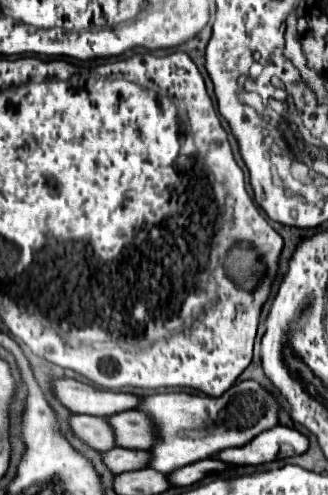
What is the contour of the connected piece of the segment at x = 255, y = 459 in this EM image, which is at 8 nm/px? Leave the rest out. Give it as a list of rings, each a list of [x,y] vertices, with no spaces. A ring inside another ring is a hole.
[[[274,426],[274,428],[258,434],[248,444],[238,446],[238,448],[220,450],[220,452],[212,454],[210,458],[226,462],[226,464],[236,464],[236,466],[244,466],[244,464],[256,466],[256,464],[272,462],[276,458],[296,456],[306,450],[308,450],[306,436],[302,436],[300,432],[286,428],[286,426]]]

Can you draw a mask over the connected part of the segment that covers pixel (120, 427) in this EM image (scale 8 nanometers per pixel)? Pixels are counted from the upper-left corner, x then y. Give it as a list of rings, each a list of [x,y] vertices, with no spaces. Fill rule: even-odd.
[[[126,410],[108,416],[108,424],[116,434],[116,446],[132,450],[150,450],[156,442],[156,430],[144,412]]]

